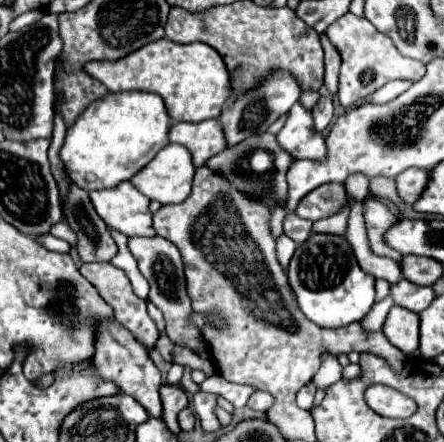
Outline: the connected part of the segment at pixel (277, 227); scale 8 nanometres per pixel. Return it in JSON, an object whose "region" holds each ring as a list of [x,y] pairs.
{"region":[[[282,204],[272,206],[272,232],[278,238],[282,234],[282,220],[286,216],[286,208]]]}

